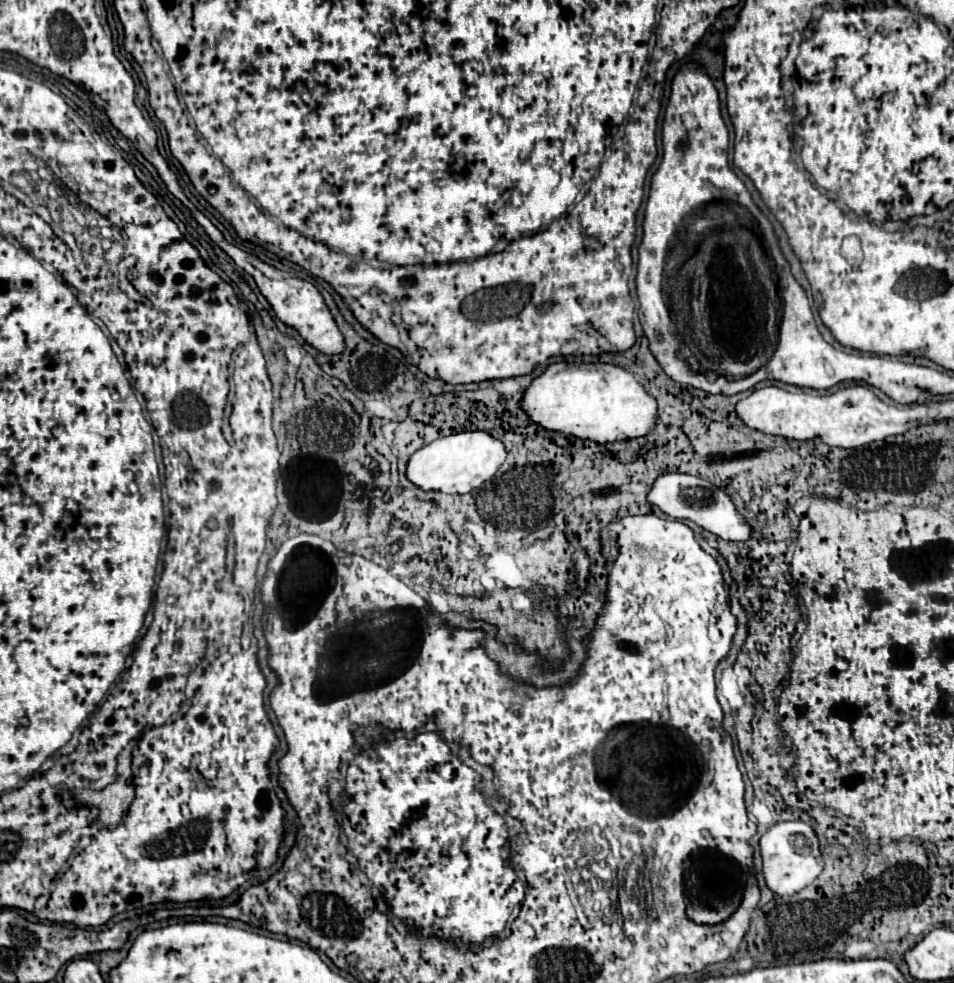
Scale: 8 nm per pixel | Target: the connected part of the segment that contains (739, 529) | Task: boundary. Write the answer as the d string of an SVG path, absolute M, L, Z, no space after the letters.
M663 473L655 479L647 501L655 507L659 507L665 515L679 519L679 521L691 521L695 525L699 525L701 529L727 539L727 541L747 541L751 535L751 527L739 517L739 513L735 511L733 501L715 485L711 485L709 481L703 481L699 477L693 475L685 475L685 473Z

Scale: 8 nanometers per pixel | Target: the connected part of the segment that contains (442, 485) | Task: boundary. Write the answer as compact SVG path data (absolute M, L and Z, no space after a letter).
M485 431L455 433L449 437L435 439L433 443L415 451L407 463L405 477L417 485L421 491L441 491L447 495L463 495L481 487L489 477L493 477L499 465L505 461L507 453L501 441L493 439Z

